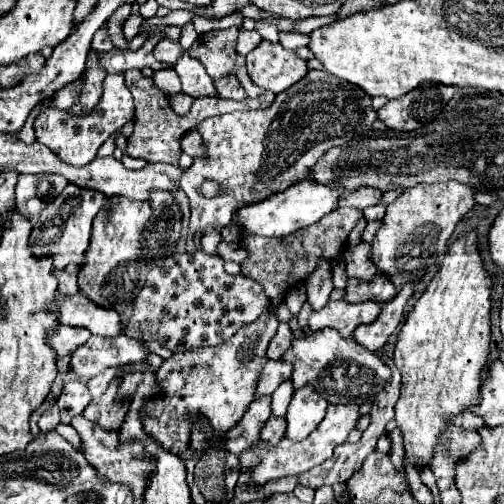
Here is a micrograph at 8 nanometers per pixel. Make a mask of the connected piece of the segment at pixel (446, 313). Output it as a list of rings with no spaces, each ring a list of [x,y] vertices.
[[[475,233],[453,241],[437,275],[415,301],[395,343],[395,367],[401,371],[401,397],[395,421],[403,435],[405,459],[419,471],[431,465],[449,419],[477,407],[479,373],[489,357],[491,277],[477,253]]]

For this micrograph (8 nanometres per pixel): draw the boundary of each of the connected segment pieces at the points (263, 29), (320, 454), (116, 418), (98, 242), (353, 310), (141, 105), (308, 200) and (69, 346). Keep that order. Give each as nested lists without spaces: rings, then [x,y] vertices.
[[[257,23],[255,29],[261,33],[263,39],[269,39],[271,43],[277,43],[279,41],[279,29],[275,27],[275,23]]]
[[[353,403],[329,405],[325,419],[303,441],[291,441],[289,437],[283,437],[277,445],[265,443],[265,451],[261,451],[261,461],[247,471],[249,477],[255,481],[255,485],[265,485],[267,481],[273,481],[273,479],[281,479],[281,477],[289,477],[289,475],[301,475],[301,473],[313,469],[315,465],[321,465],[323,461],[331,459],[333,449],[337,445],[345,443],[349,431],[355,427],[355,421],[359,419],[357,409],[359,407]]]
[[[119,369],[117,377],[109,383],[109,391],[103,397],[91,401],[85,407],[85,411],[83,411],[83,417],[93,421],[95,425],[99,425],[99,427],[103,427],[107,431],[115,431],[115,433],[121,429],[121,423],[123,423],[121,415],[125,415],[125,407],[121,407],[121,403],[115,401],[115,397],[117,397],[117,383],[119,383],[121,371],[123,369]]]
[[[153,191],[149,201],[133,203],[121,195],[107,197],[109,209],[101,211],[93,221],[93,235],[89,249],[85,253],[85,265],[79,271],[79,289],[93,303],[101,307],[113,307],[117,313],[123,313],[129,303],[139,295],[141,287],[145,287],[145,277],[151,267],[161,265],[171,253],[177,251],[177,241],[181,237],[181,209],[169,191]]]
[[[345,299],[329,301],[321,311],[315,311],[309,317],[311,329],[333,327],[343,337],[351,337],[353,331],[363,323],[373,323],[381,313],[381,303],[377,299],[367,299],[361,303],[347,303]]]
[[[131,69],[125,73],[127,79],[127,89],[131,91],[133,99],[135,99],[135,129],[133,129],[133,135],[127,139],[127,155],[131,157],[137,157],[137,159],[145,159],[149,163],[173,163],[177,165],[179,161],[179,155],[181,155],[181,137],[189,131],[189,129],[195,129],[205,120],[207,117],[215,115],[223,115],[225,113],[233,113],[233,111],[249,111],[249,109],[267,109],[275,95],[273,93],[263,93],[259,97],[247,97],[247,99],[241,99],[241,101],[223,101],[219,97],[200,97],[195,99],[189,113],[184,116],[177,115],[173,109],[171,109],[171,103],[169,103],[169,97],[159,91],[153,83],[151,77],[145,77],[139,73],[139,69]]]
[[[307,177],[307,179],[303,179],[301,183],[293,183],[293,185],[287,187],[285,191],[281,191],[281,193],[277,193],[277,195],[271,195],[269,199],[263,199],[261,203],[253,203],[253,205],[249,205],[249,207],[243,207],[243,209],[239,211],[239,217],[235,219],[235,223],[241,227],[241,233],[243,233],[243,229],[245,229],[245,231],[255,233],[255,235],[279,239],[279,237],[287,237],[287,235],[291,235],[291,233],[303,229],[303,227],[309,227],[309,225],[317,223],[323,215],[335,211],[337,205],[339,205],[339,189],[337,189],[337,187],[333,187],[333,185],[323,185],[323,183],[317,183],[315,179],[309,179],[309,177]]]
[[[59,325],[59,329],[49,337],[49,343],[51,343],[51,347],[55,347],[57,357],[65,357],[65,355],[69,355],[69,351],[73,351],[73,347],[83,345],[89,337],[91,337],[91,333],[85,327]]]

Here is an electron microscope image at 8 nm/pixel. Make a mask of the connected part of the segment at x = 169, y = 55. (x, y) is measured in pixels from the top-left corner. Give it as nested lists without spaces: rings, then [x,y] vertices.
[[[163,39],[163,41],[159,41],[159,43],[155,45],[153,55],[155,55],[155,59],[161,61],[161,63],[175,63],[177,57],[181,55],[181,51],[183,51],[183,49],[181,49],[179,43],[169,43],[169,39]]]

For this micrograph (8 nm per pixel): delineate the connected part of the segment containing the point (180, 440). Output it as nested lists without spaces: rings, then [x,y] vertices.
[[[273,311],[263,313],[257,321],[243,325],[229,341],[215,347],[195,347],[185,353],[173,353],[157,369],[157,379],[161,383],[161,399],[149,407],[149,419],[145,419],[145,429],[157,441],[165,443],[169,451],[177,451],[183,459],[189,457],[189,417],[205,415],[215,435],[223,437],[229,427],[241,419],[245,407],[255,399],[257,381],[265,367],[269,341],[277,331],[279,319]]]

